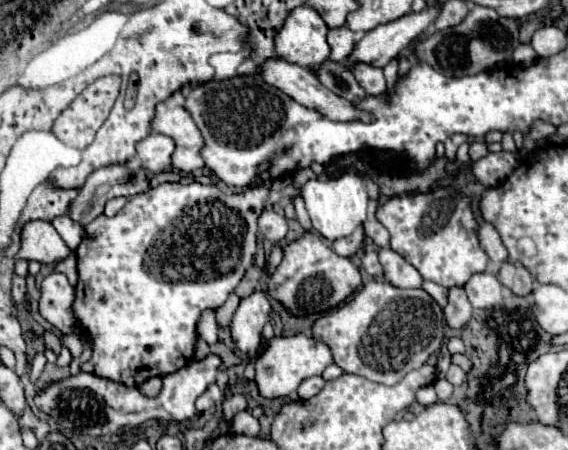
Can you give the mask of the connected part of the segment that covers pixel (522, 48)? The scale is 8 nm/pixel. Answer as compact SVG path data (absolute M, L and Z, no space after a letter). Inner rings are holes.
M520 43L514 51L514 61L522 63L522 65L532 65L536 61L536 57L538 57L536 51L530 45L524 45L524 43Z

